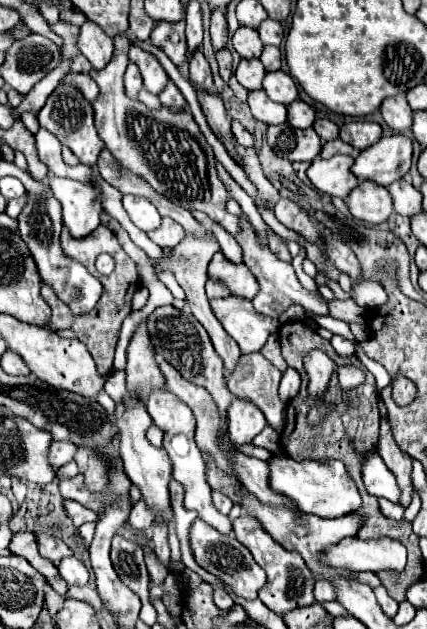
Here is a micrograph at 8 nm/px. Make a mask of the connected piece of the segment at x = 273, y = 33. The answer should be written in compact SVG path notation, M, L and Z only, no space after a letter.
M267 18L261 26L259 26L259 36L263 40L263 44L273 44L273 46L281 46L283 42L283 28L277 20Z

